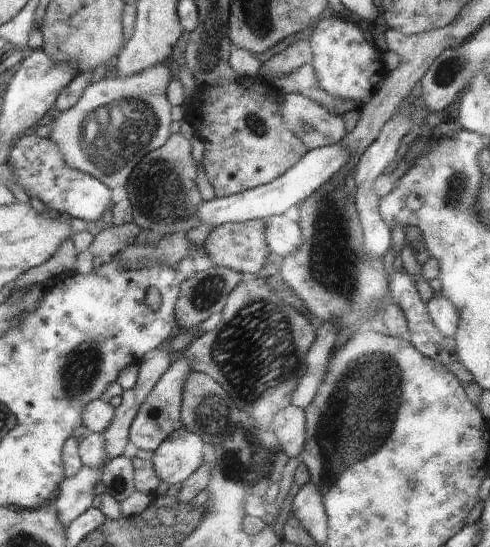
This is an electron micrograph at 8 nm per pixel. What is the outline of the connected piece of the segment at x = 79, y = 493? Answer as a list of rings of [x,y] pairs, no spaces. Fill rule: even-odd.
[[[85,465],[77,476],[66,477],[63,480],[55,503],[59,516],[67,527],[95,504],[95,490],[97,490],[97,484],[104,480],[105,467],[91,468]]]

